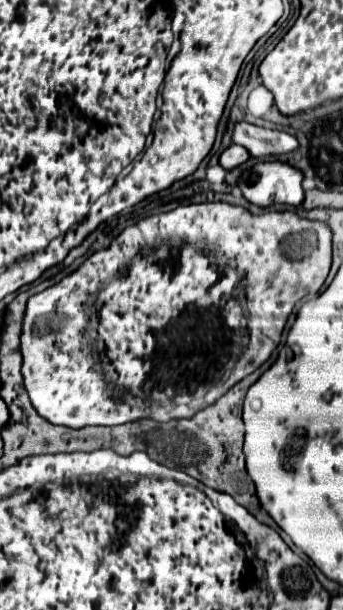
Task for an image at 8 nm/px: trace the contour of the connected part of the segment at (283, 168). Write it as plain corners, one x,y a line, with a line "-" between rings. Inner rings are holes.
261,161
241,175
239,189
249,203
259,207
269,207
269,195
273,203
297,207
305,199
301,181
303,173
295,171
287,163

